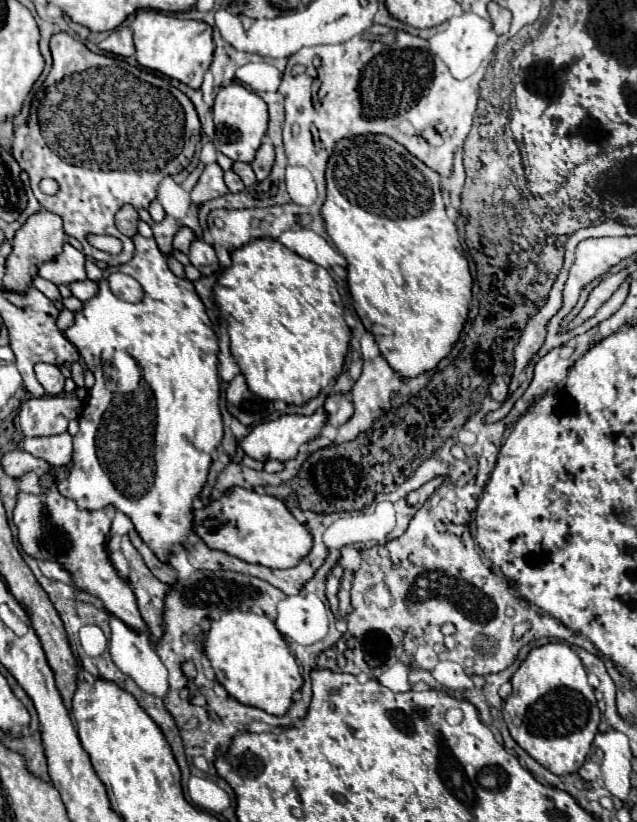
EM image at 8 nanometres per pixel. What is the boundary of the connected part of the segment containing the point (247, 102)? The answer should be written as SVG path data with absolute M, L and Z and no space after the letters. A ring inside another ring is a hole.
M233 83L229 87L219 89L213 103L213 119L215 119L213 145L217 147L217 151L221 151L233 161L251 163L255 159L257 147L261 145L261 139L267 133L267 123L269 123L267 103L257 93L245 89L239 83Z

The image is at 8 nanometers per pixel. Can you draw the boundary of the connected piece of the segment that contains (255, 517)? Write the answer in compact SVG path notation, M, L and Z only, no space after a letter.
M231 487L219 499L207 503L193 513L193 533L209 547L225 551L247 563L265 565L271 569L295 567L313 545L305 525L297 523L287 507L271 495L259 495L243 487Z

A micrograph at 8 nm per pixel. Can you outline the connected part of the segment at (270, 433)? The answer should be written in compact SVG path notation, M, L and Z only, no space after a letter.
M317 411L309 417L305 417L305 415L283 415L275 421L267 421L267 423L261 423L261 425L253 427L249 431L249 435L245 435L239 441L239 445L249 457L253 457L257 461L267 461L267 459L289 461L297 455L297 451L303 443L309 443L309 441L313 441L315 437L321 435L327 419L329 419L329 415L325 415L325 411Z

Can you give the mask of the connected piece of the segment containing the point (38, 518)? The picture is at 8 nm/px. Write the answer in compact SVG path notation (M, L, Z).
M51 475L51 487L45 495L31 495L31 493L17 493L17 505L13 511L13 523L19 531L19 543L23 551L37 559L37 561L57 561L73 579L73 583L87 591L89 595L97 597L105 609L113 615L117 615L123 623L129 623L129 627L137 627L139 631L147 631L137 601L133 595L133 589L129 587L127 579L121 579L117 575L117 569L113 567L107 551L111 521L115 515L115 507L103 507L97 511L81 511L73 499L63 497L57 491L57 477Z

